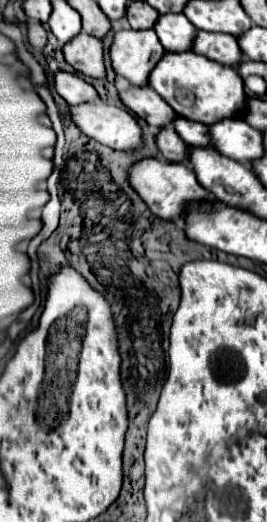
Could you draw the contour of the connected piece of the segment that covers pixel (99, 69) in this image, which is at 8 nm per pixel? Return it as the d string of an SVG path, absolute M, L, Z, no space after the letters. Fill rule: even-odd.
M78 35L78 39L72 39L64 45L64 57L74 67L74 71L86 75L104 79L106 67L104 67L104 47L100 39L94 39L92 35Z

